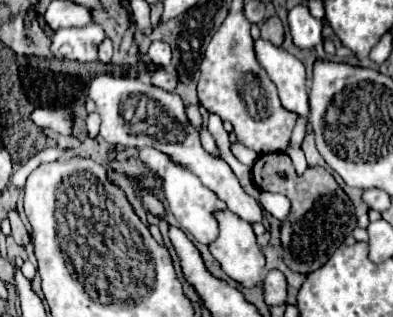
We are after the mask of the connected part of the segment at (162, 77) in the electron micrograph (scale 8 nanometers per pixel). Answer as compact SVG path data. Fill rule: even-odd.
M156 69L156 71L152 73L152 85L160 87L160 89L164 89L164 91L174 91L176 83L178 83L176 75L172 75L172 73L164 71L164 69Z

